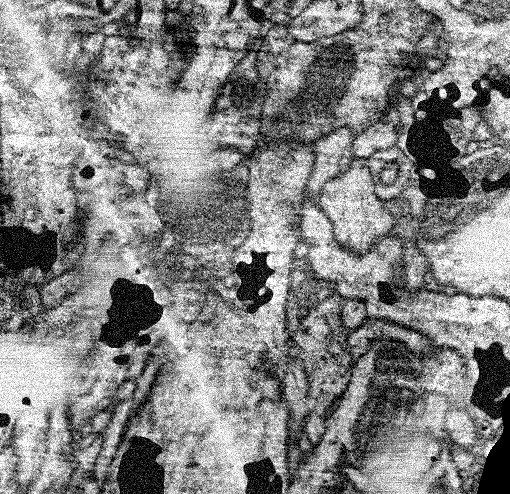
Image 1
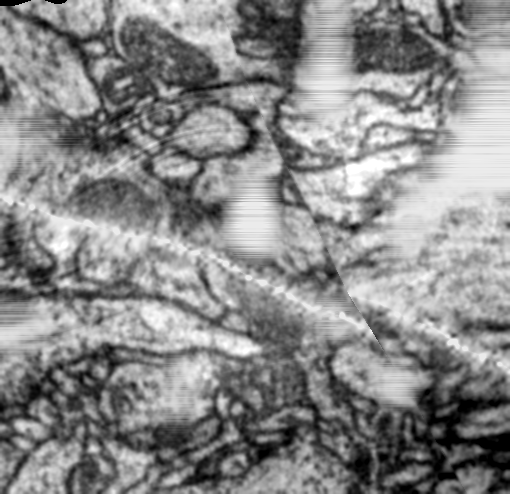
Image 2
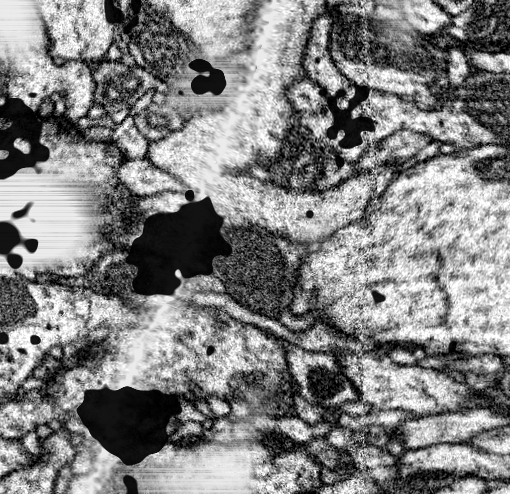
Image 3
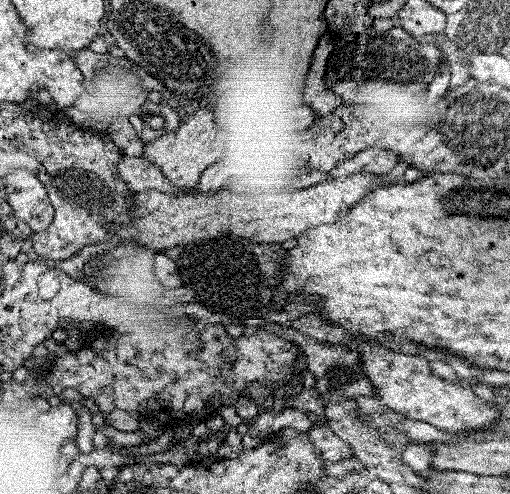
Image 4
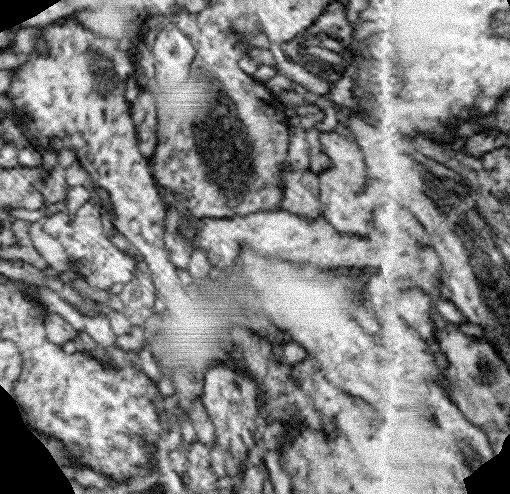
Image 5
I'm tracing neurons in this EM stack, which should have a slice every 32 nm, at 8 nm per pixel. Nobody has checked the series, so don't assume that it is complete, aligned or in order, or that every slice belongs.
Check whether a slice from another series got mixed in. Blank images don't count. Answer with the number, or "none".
none

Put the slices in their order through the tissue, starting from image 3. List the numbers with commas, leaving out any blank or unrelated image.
3, 4, 1, 2, 5

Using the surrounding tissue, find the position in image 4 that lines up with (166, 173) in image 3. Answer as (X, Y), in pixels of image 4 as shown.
(154, 171)

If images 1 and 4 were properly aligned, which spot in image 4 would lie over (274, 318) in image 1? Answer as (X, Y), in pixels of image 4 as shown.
(316, 196)

